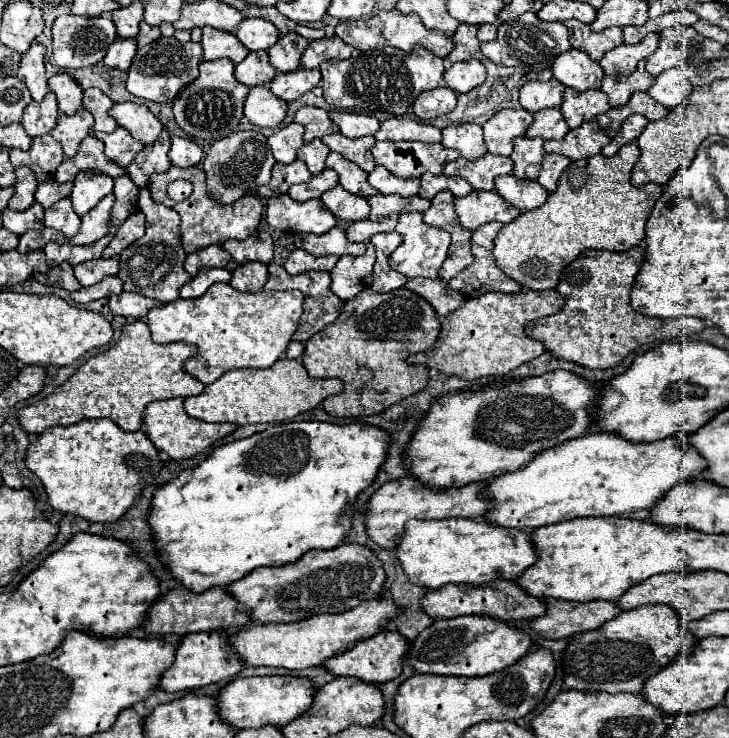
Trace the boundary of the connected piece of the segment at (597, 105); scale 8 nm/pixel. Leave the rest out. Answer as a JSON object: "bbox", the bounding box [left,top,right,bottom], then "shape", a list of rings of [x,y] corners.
{"bbox":[561,87,611,129],"shape":[[[567,87],[563,103],[561,103],[561,113],[571,129],[579,127],[585,121],[595,119],[599,113],[607,113],[609,109],[611,109],[609,99],[599,89],[575,91]]]}

